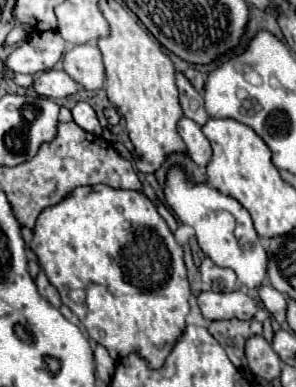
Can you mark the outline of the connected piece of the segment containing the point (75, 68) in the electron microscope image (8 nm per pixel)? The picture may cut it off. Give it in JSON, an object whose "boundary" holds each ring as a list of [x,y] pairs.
{"boundary":[[[78,44],[64,52],[64,70],[70,78],[82,84],[86,90],[100,90],[104,86],[102,54],[96,44]]]}

